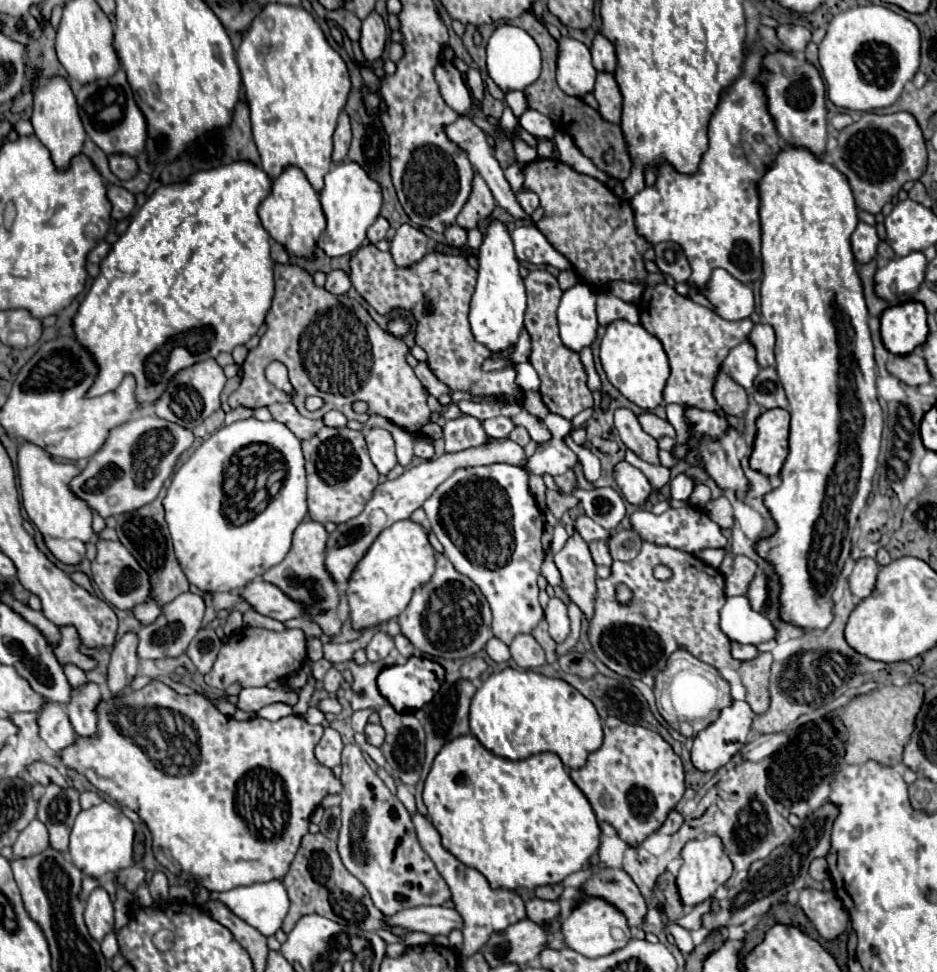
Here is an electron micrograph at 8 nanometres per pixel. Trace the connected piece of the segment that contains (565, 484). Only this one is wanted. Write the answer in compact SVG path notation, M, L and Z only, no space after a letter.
M568 469L564 475L556 475L554 483L562 495L570 495L576 489L576 475L572 469Z

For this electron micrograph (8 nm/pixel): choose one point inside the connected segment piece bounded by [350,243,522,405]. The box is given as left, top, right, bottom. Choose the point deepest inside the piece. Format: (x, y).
(437, 290)

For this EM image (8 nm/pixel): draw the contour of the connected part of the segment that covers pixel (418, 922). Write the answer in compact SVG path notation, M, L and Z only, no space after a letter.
M410 907L394 915L382 915L386 927L402 927L408 931L424 931L428 935L448 935L452 929L462 929L460 915L446 907Z

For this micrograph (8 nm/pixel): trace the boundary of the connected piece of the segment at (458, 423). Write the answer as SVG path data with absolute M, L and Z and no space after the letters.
M462 415L460 419L446 421L444 441L446 441L446 451L456 453L456 451L464 451L470 447L488 445L488 435L484 433L478 419L470 415Z

